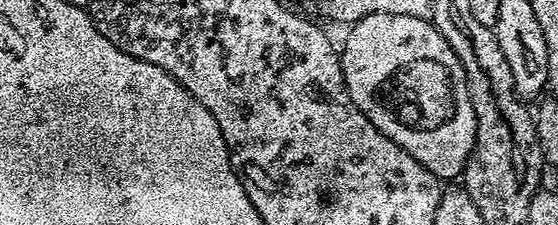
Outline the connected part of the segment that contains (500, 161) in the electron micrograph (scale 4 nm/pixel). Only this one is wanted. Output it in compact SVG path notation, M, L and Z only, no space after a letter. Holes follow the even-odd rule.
M445 17L445 29L437 30L443 35L443 39L447 40L448 46L454 51L464 69L467 91L472 97L472 109L476 112L476 143L473 145L472 155L469 157L468 164L465 165L463 174L463 188L471 197L473 189L477 189L477 185L493 185L493 189L497 189L497 185L505 185L505 173L509 173L509 164L511 164L511 158L509 158L511 152L510 129L498 109L498 104L495 103L487 75L483 73L482 67L475 60L475 51L473 51L471 39L467 37L464 31L460 30L452 17ZM492 138L497 140L494 145Z

